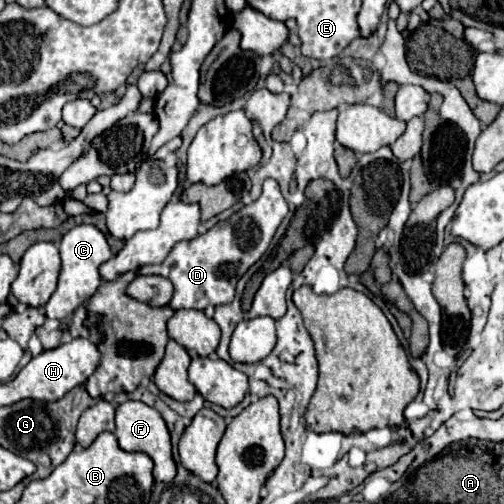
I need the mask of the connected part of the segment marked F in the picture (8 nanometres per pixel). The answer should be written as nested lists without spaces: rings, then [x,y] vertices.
[[[126,401],[126,403],[118,405],[114,435],[124,451],[142,451],[154,461],[154,479],[156,481],[172,483],[172,479],[176,477],[176,463],[172,459],[170,433],[166,429],[162,415],[154,407],[150,407],[142,401]]]

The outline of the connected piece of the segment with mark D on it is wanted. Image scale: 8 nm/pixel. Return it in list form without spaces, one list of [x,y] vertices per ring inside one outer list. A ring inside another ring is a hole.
[[[274,179],[264,183],[260,199],[242,207],[230,215],[222,225],[208,229],[204,235],[194,237],[192,241],[180,241],[174,245],[170,255],[158,265],[144,265],[136,275],[160,275],[170,279],[174,285],[174,295],[168,303],[170,309],[200,309],[208,305],[230,303],[236,291],[238,279],[262,257],[268,249],[280,221],[286,217],[288,205],[280,193],[280,187]]]

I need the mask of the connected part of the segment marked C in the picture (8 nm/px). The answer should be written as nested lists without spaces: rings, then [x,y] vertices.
[[[78,225],[78,227],[70,229],[62,237],[60,255],[62,255],[62,271],[60,271],[58,287],[52,293],[52,297],[48,299],[44,311],[46,311],[46,317],[64,321],[82,303],[86,303],[88,297],[92,297],[92,293],[96,293],[98,285],[102,283],[102,277],[98,273],[98,267],[112,257],[112,251],[110,251],[110,245],[108,245],[104,233],[98,227],[94,227],[94,225]]]

